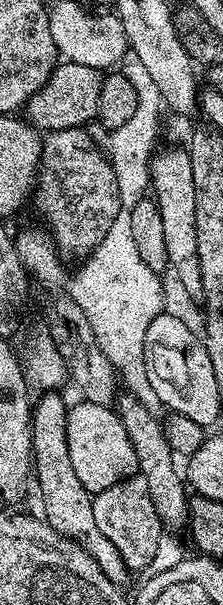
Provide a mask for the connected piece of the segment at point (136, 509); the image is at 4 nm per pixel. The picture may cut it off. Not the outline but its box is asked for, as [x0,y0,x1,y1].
[92,473,164,573]

